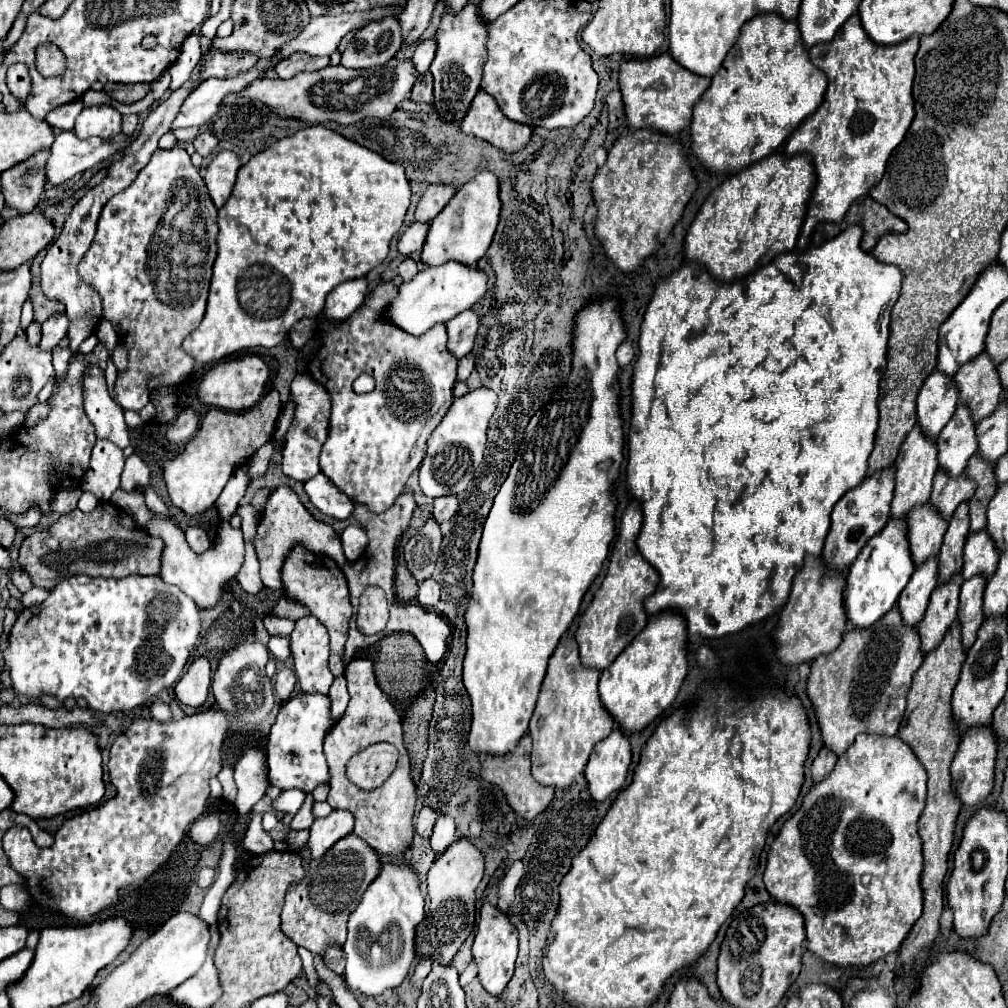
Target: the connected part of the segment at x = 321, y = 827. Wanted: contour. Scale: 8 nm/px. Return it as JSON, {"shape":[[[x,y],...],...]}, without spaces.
{"shape":[[[332,810],[326,818],[314,820],[314,824],[310,826],[310,842],[308,842],[312,860],[322,858],[322,854],[340,838],[350,834],[352,828],[354,828],[354,816],[346,810]]]}

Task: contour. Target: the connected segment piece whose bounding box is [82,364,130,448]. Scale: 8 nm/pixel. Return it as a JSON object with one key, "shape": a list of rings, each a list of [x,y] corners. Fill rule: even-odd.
{"shape":[[[98,364],[88,366],[84,370],[82,390],[84,390],[84,412],[88,420],[94,424],[96,438],[110,440],[118,448],[126,448],[130,444],[130,428],[124,422],[122,408],[108,394],[104,370]]]}

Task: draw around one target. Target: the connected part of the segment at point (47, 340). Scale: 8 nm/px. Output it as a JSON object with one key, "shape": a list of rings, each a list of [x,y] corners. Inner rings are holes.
{"shape":[[[66,314],[52,316],[50,320],[46,320],[42,324],[42,338],[40,338],[38,348],[40,350],[46,350],[46,352],[52,352],[52,348],[58,346],[58,342],[66,336],[66,328],[68,328]]]}

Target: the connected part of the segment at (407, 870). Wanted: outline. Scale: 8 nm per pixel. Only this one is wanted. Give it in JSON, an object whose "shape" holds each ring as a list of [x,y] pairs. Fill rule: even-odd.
{"shape":[[[384,862],[376,880],[368,886],[360,904],[348,918],[348,938],[344,942],[344,950],[348,956],[344,976],[348,986],[360,990],[366,996],[380,996],[386,990],[396,988],[408,974],[410,964],[414,962],[414,928],[422,918],[424,918],[424,896],[420,892],[418,870],[408,864]]]}

